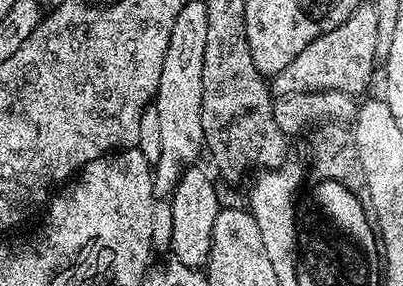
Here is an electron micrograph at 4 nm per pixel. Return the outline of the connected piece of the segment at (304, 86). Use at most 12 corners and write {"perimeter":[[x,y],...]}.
{"perimeter":[[326,30],[272,75],[272,93],[364,95],[373,38]]}

